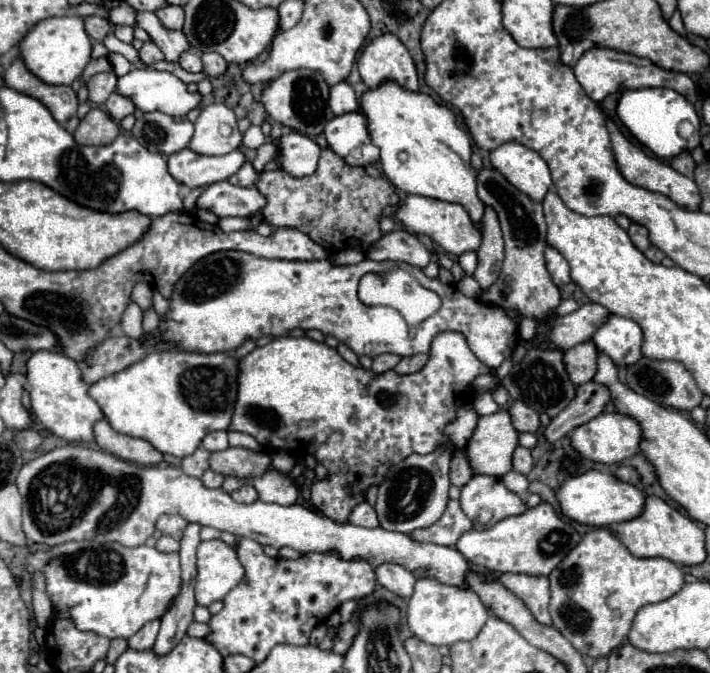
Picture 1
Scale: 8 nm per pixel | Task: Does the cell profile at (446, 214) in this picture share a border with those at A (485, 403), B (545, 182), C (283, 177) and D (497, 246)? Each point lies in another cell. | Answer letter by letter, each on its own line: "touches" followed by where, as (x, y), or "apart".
A: apart
B: apart
C: touches (389, 215)
D: touches (481, 238)

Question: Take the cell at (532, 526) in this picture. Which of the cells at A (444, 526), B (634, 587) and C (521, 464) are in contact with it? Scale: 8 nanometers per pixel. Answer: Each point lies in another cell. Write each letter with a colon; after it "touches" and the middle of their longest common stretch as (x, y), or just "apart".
A: touches (462, 535)
B: touches (565, 556)
C: apart

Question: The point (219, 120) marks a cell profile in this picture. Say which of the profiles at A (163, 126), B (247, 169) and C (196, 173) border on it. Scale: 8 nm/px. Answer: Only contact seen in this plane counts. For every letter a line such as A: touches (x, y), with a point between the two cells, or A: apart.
A: touches (192, 135)
B: apart
C: touches (212, 155)

